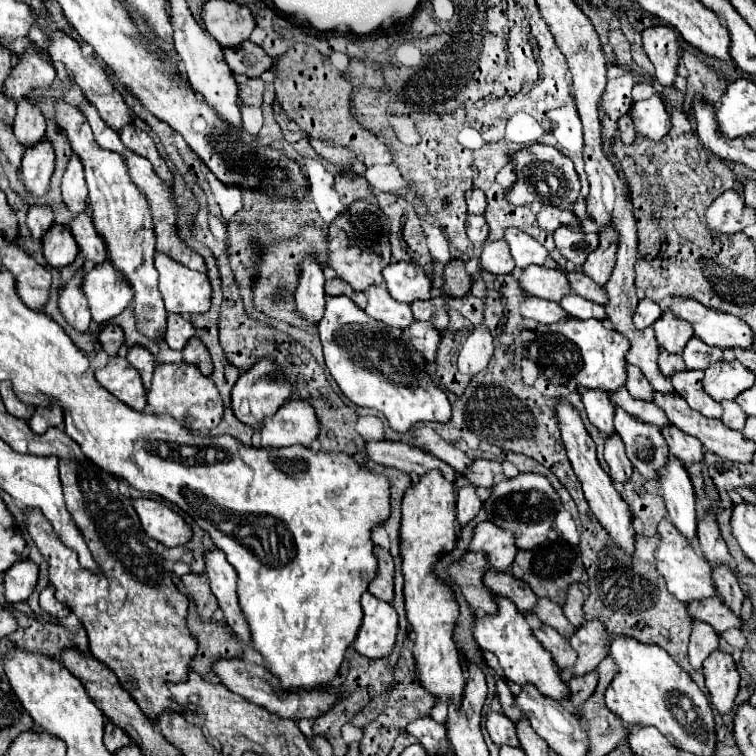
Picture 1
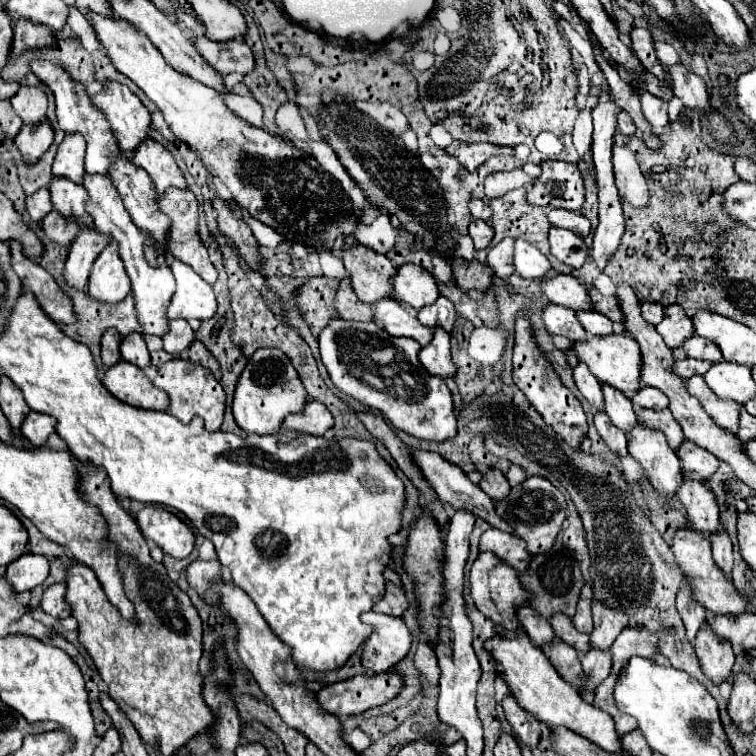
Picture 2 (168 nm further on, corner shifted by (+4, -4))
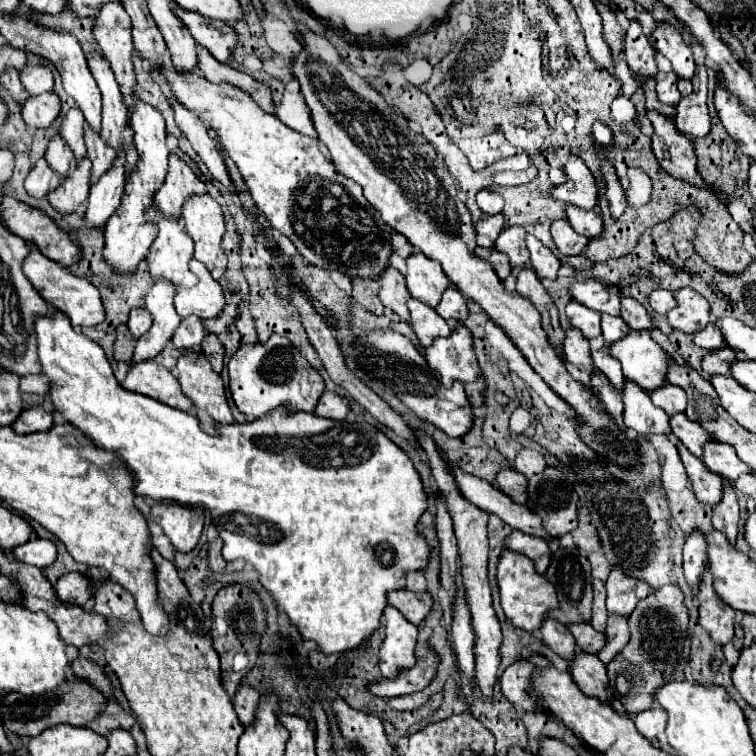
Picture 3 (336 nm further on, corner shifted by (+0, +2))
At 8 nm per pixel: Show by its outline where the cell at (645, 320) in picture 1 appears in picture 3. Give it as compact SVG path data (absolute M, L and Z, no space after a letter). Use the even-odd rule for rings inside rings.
M655 290L651 296L649 296L649 304L655 312L659 314L667 314L671 308L675 308L675 296L673 292L669 290Z

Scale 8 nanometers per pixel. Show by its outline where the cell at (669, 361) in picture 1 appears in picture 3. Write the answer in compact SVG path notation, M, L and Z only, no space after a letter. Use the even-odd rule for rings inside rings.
M719 348L709 352L701 360L701 368L709 374L729 374L729 364L735 360L731 348Z

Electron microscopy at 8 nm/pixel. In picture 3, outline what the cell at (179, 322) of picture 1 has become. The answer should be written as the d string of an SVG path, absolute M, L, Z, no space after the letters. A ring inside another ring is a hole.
M187 316L181 320L181 326L173 334L175 348L197 348L205 336L203 324L197 316Z

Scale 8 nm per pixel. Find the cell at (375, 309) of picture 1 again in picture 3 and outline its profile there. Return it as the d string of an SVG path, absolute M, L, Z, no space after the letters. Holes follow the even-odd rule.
M409 298L407 302L409 308L409 328L417 334L419 342L427 348L435 338L439 336L449 336L451 332L451 324L447 320L443 320L441 316L437 316L437 312L425 304L421 304L419 300Z

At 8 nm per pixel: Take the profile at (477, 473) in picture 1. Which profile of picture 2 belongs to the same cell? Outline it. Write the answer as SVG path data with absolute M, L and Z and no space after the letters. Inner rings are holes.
M491 468L491 470L483 476L479 488L481 488L489 498L493 498L493 500L507 498L507 496L509 496L509 490L511 490L511 486L509 486L507 478L503 476L503 472L501 472L501 470L495 470L495 468Z

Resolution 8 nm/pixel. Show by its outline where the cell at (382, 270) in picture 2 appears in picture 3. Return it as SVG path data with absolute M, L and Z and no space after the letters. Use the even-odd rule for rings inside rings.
M387 266L381 276L377 278L379 282L379 300L383 302L383 306L391 308L395 314L399 314L403 320L409 318L409 312L407 312L407 300L409 300L409 292L405 290L405 278L403 274L393 268L393 266Z

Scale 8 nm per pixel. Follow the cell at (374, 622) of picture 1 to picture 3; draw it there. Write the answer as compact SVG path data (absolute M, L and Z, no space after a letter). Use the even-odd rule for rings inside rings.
M387 606L385 612L385 640L379 648L379 668L383 678L393 678L401 668L411 668L415 664L415 644L417 626L411 624L403 614Z

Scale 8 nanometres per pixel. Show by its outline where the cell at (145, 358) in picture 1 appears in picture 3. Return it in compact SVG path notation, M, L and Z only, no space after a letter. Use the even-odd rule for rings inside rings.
M143 308L133 310L131 316L129 316L127 326L129 326L129 332L131 332L133 340L139 340L141 336L145 336L149 332L149 328L151 328L151 316Z

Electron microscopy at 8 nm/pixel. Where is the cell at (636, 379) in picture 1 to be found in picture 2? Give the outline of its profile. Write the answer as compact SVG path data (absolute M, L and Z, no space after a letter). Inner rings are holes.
M643 386L637 394L633 394L633 404L639 404L643 408L651 408L651 410L663 410L669 406L669 398L657 390L657 388L649 388L649 386Z

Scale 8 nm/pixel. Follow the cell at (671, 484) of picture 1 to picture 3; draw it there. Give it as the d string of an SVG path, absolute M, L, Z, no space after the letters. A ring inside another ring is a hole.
M629 380L625 384L623 404L623 424L637 430L639 436L647 438L651 434L671 434L669 416L649 400L649 394L645 390L637 388L637 384L629 384Z

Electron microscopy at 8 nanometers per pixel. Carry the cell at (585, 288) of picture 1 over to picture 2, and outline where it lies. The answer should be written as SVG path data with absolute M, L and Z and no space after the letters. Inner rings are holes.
M597 296L597 304L595 304L597 312L605 314L609 320L613 322L625 322L625 314L617 302L617 298L607 298L607 296Z

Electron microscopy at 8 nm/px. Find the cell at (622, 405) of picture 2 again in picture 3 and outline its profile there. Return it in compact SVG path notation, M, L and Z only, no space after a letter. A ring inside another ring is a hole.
M605 346L599 348L599 350L593 350L591 356L593 356L595 366L607 376L607 380L611 382L611 386L613 386L617 392L621 392L623 386L625 386L625 378L623 378L623 374L621 374L621 366L617 364L617 360L613 360L611 356L605 356Z

